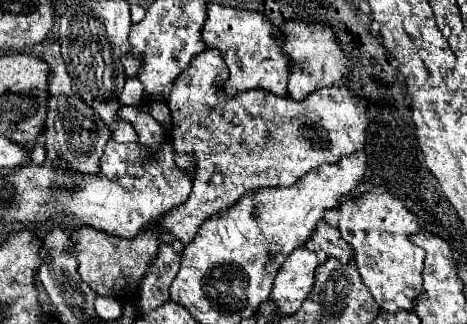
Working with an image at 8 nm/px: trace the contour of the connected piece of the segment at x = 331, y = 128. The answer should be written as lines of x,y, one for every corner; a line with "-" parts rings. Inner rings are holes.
206,49
180,73
168,99
176,153
196,155
190,199
162,219
162,227
166,231
170,227
170,233
184,245
196,237
208,217
230,209
244,193
260,187
292,185
310,169
324,163
332,165
340,157
364,149
366,143
370,123
366,99
346,87
318,89
304,101
276,97
264,89
250,89
228,99
220,87
226,77
228,69
220,53
-
268,131
272,131
270,137
266,137

